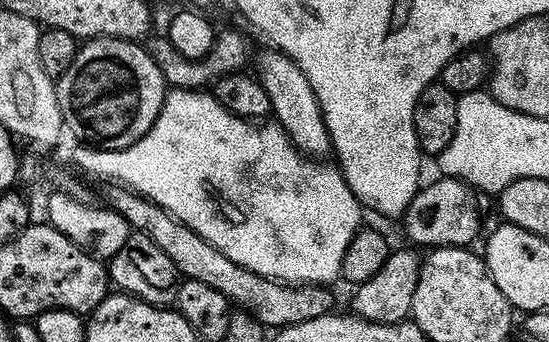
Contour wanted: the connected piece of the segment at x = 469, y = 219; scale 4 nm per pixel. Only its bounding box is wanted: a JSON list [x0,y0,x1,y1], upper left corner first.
[403,178,481,250]

